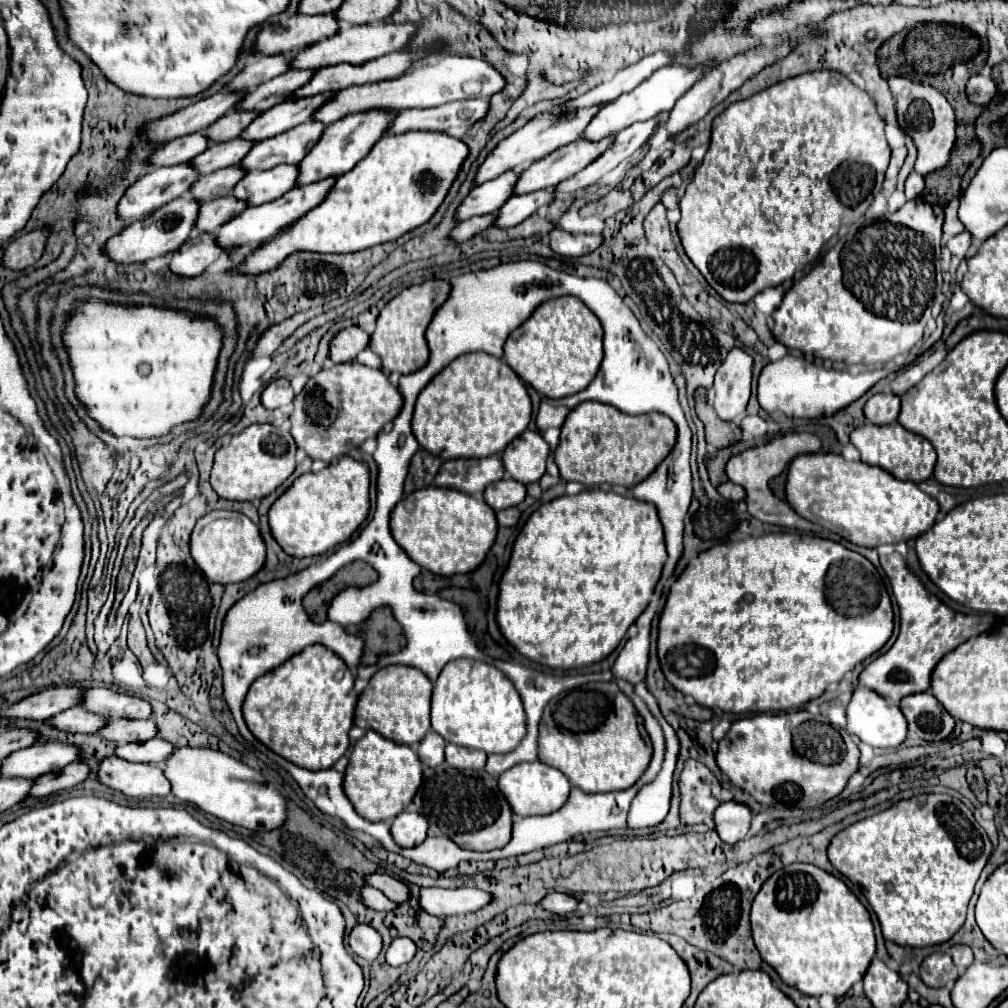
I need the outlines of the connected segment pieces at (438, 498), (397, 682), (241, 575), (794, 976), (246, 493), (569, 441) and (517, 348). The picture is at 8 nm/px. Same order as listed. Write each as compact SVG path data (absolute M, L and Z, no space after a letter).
M447 487L417 489L397 503L391 513L393 539L421 567L437 575L459 575L475 571L497 539L495 511L467 493Z
M405 665L383 667L371 677L369 685L359 695L355 707L355 725L363 729L373 729L381 733L385 739L391 739L395 743L415 747L431 731L429 721L431 693L433 683L423 671Z
M211 511L201 517L191 533L191 555L203 573L221 585L241 583L263 569L267 551L259 527L237 511Z
M807 863L787 865L763 883L751 907L751 929L763 961L767 961L787 985L805 995L819 997L829 993L843 997L857 981L863 979L875 955L875 933L869 911L841 879Z
M267 423L251 425L245 431L241 431L239 435L233 435L231 441L215 453L215 463L211 469L211 485L217 491L217 495L223 499L231 499L231 501L263 499L269 493L273 493L295 471L295 451L297 451L297 445L289 431L283 431L283 429L279 429L275 425L267 425Z
M585 401L571 409L567 415L563 427L561 427L561 441L555 449L553 457L559 467L559 473L565 481L579 481L585 485L637 485L643 479L649 477L649 473L671 453L671 449L677 443L677 427L675 423L661 415L661 413L645 413L645 415L627 415L615 409L613 405L597 403L597 401Z
M573 295L549 299L511 333L503 359L537 393L551 399L569 397L585 389L597 375L603 359L603 329L595 313L581 299Z

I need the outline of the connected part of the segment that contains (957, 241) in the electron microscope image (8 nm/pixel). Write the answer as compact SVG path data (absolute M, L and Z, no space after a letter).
M963 231L963 233L959 233L959 235L955 235L955 237L951 237L951 239L947 241L947 247L949 247L951 255L953 255L953 257L951 257L951 269L949 269L953 275L955 275L957 265L959 265L961 259L965 257L969 245L971 245L971 233L969 233L969 231Z

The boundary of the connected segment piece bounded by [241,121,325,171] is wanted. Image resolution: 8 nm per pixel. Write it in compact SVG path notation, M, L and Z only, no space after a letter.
M307 121L289 129L281 135L255 143L255 149L241 161L247 171L253 169L271 169L281 163L299 165L303 157L317 145L323 135L325 125L321 121Z

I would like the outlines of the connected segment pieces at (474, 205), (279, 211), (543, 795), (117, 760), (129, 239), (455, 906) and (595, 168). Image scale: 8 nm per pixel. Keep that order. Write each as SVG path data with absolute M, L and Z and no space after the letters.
M507 171L501 177L485 181L483 185L471 189L471 193L463 199L463 203L457 209L457 221L499 211L503 207L503 201L509 201L513 197L517 181L519 181L519 173Z
M325 177L321 181L309 183L309 185L297 185L293 187L289 193L285 193L283 197L271 201L271 203L263 203L257 207L247 207L239 217L231 219L227 225L223 225L217 233L217 241L223 247L239 247L245 245L249 241L257 241L263 243L265 239L271 239L271 235L277 235L285 229L289 229L295 221L299 221L305 213L309 213L311 209L315 209L319 205L319 201L323 201L327 197L327 193L331 191L331 187L335 185L335 177Z
M533 761L533 763L519 763L515 765L515 769L503 773L499 777L499 789L503 789L503 795L507 797L513 813L527 817L527 815L549 815L559 811L569 799L571 783L559 769L551 769L541 761Z
M117 755L103 761L99 779L127 797L165 797L171 793L171 785L159 765L131 763Z
M189 195L177 197L169 203L165 203L163 207L159 207L157 211L133 221L119 235L111 237L105 245L105 253L117 263L143 263L153 257L173 253L189 239L189 233L193 231L197 215L199 215L199 207L201 207L201 203L197 199L193 201L193 197L189 197Z
M421 889L421 907L435 917L467 915L493 901L491 893L481 889Z
M659 113L651 121L635 123L631 127L619 131L615 143L601 157L597 157L591 165L587 165L587 169L579 171L571 179L561 181L555 187L555 191L557 193L577 193L577 191L581 191L581 189L597 183L605 173L609 173L611 169L615 169L621 161L629 159L635 151L639 151L651 139L653 129L665 125L667 119L669 119L669 113Z

